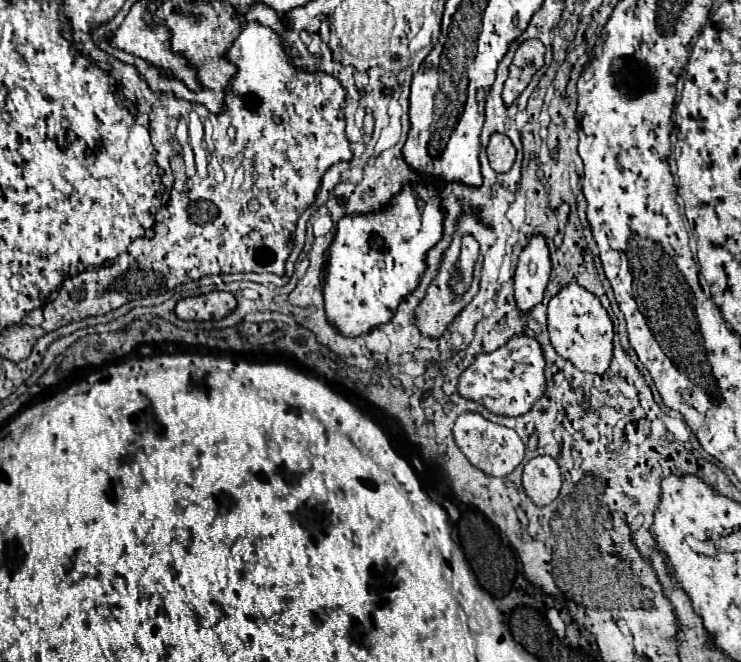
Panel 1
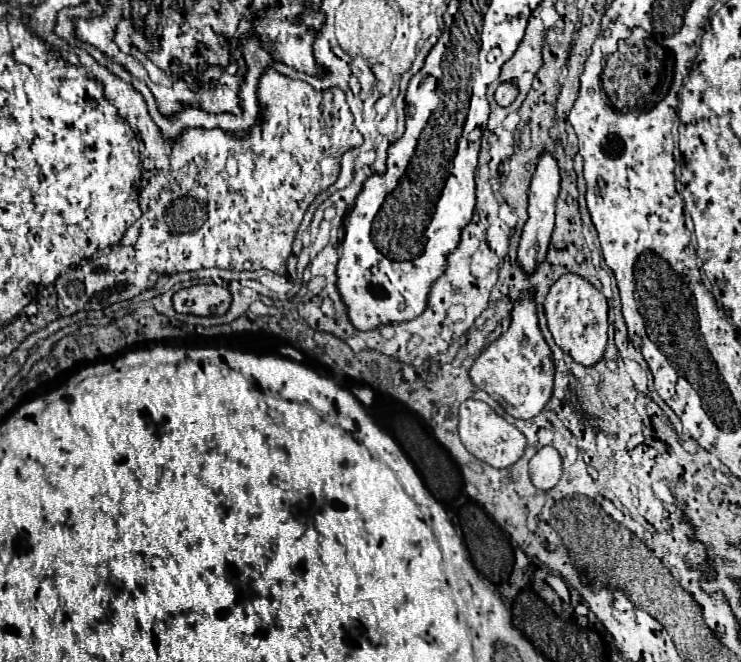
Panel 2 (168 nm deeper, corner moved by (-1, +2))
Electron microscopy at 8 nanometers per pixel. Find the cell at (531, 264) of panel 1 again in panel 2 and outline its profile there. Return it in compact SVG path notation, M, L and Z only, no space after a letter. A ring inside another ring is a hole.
M542 152L538 156L536 172L530 182L530 192L528 192L528 220L524 224L522 236L520 236L520 248L518 248L518 260L520 266L530 274L546 256L550 236L554 230L554 202L560 192L560 172L558 172L558 162L550 152Z

